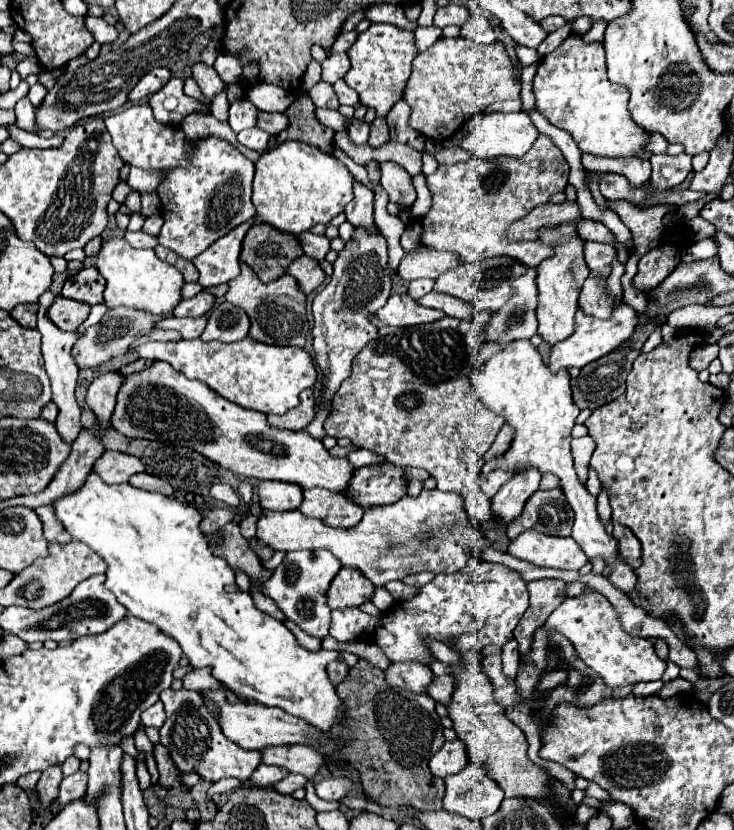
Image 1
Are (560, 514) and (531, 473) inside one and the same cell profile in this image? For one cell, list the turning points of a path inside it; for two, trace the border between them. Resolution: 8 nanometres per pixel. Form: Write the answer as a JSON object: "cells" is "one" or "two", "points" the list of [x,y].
{"cells":"two","points":[[507,527],[522,515],[522,510],[528,498],[540,489]]}

